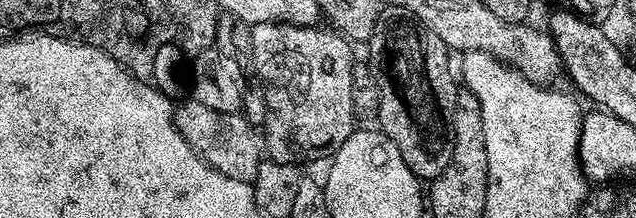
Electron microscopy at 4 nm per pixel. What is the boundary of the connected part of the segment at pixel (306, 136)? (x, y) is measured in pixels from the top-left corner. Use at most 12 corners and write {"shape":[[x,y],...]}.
{"shape":[[257,23],[265,151],[326,160],[356,130],[352,44]]}

